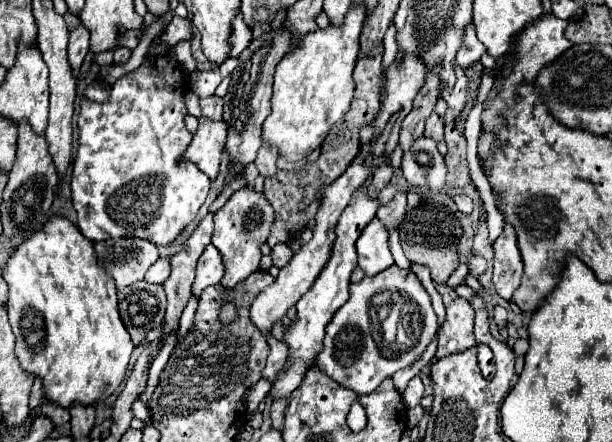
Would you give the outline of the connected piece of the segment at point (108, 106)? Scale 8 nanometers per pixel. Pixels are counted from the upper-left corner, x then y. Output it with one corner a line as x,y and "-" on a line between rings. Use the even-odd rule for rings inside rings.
174,16
164,32
152,42
164,44
168,48
166,54
146,54
136,70
124,74
112,84
106,102
92,102
86,96
80,100
78,152
72,164
70,188
72,206
78,214
78,228
92,242
104,242
110,238
144,238
156,246
170,246
196,218
208,196
210,178
192,162
180,162
180,156
192,140
192,134
184,126
184,118
188,116
184,104
188,84
174,54
176,44
182,40
192,40
192,26
186,18

